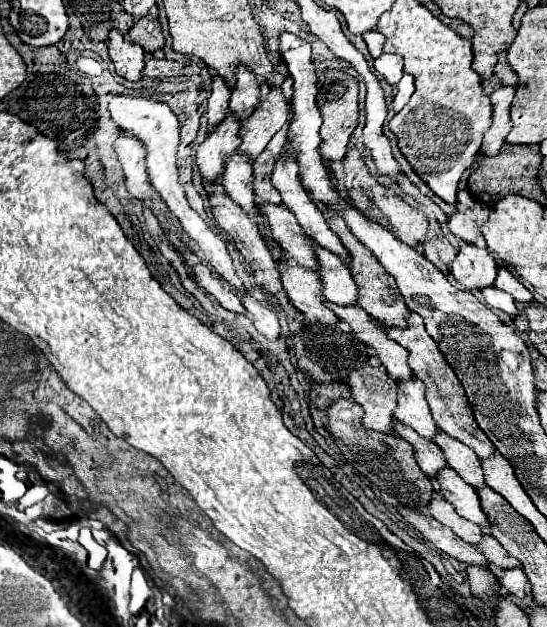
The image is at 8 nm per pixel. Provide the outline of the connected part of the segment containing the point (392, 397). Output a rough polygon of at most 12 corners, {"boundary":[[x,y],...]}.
{"boundary":[[368,364],[346,382],[366,428],[398,436],[398,382]]}

